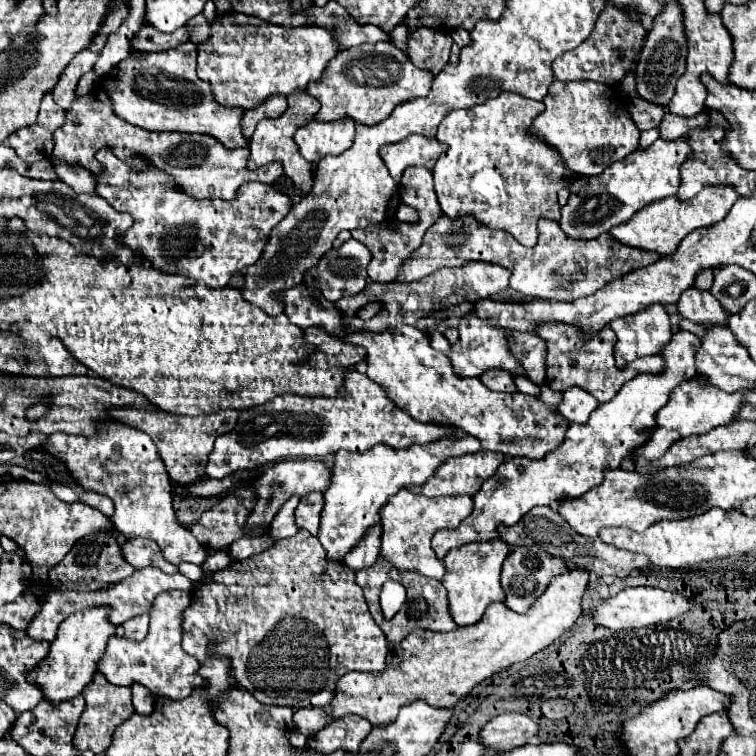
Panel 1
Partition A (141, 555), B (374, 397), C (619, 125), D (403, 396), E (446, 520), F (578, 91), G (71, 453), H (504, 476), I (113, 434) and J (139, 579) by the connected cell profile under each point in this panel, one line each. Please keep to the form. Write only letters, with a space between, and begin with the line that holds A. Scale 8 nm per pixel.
A
B
C F
D
E
G I
H
J

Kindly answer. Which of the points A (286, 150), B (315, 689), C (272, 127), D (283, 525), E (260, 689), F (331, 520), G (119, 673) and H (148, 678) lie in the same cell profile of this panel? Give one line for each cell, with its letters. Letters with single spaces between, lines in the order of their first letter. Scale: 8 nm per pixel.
A C
B E
D
F
G H

